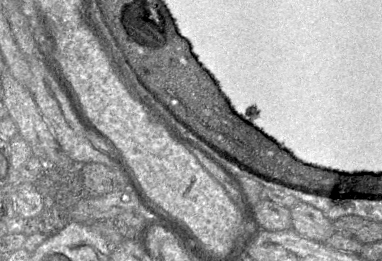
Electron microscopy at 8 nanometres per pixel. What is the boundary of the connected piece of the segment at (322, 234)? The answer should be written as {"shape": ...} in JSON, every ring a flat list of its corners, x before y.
{"shape":[[300,201,290,208,291,228,310,240,325,243,335,232,333,222,313,206]]}

